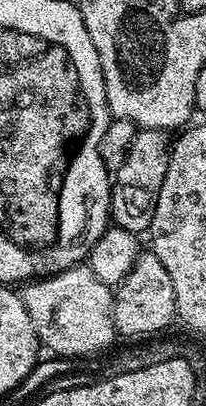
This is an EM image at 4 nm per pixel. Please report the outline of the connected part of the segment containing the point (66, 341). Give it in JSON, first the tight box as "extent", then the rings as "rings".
{"extent":[19,264,119,360],"rings":[[[88,264],[72,266],[50,278],[30,280],[20,287],[19,293],[23,308],[27,308],[27,316],[31,316],[31,324],[35,324],[37,341],[44,349],[46,346],[50,350],[50,355],[79,360],[88,354],[101,354],[113,341],[118,341],[119,335],[113,319],[114,291],[103,284],[103,280],[95,276],[95,272],[91,272]]]}

